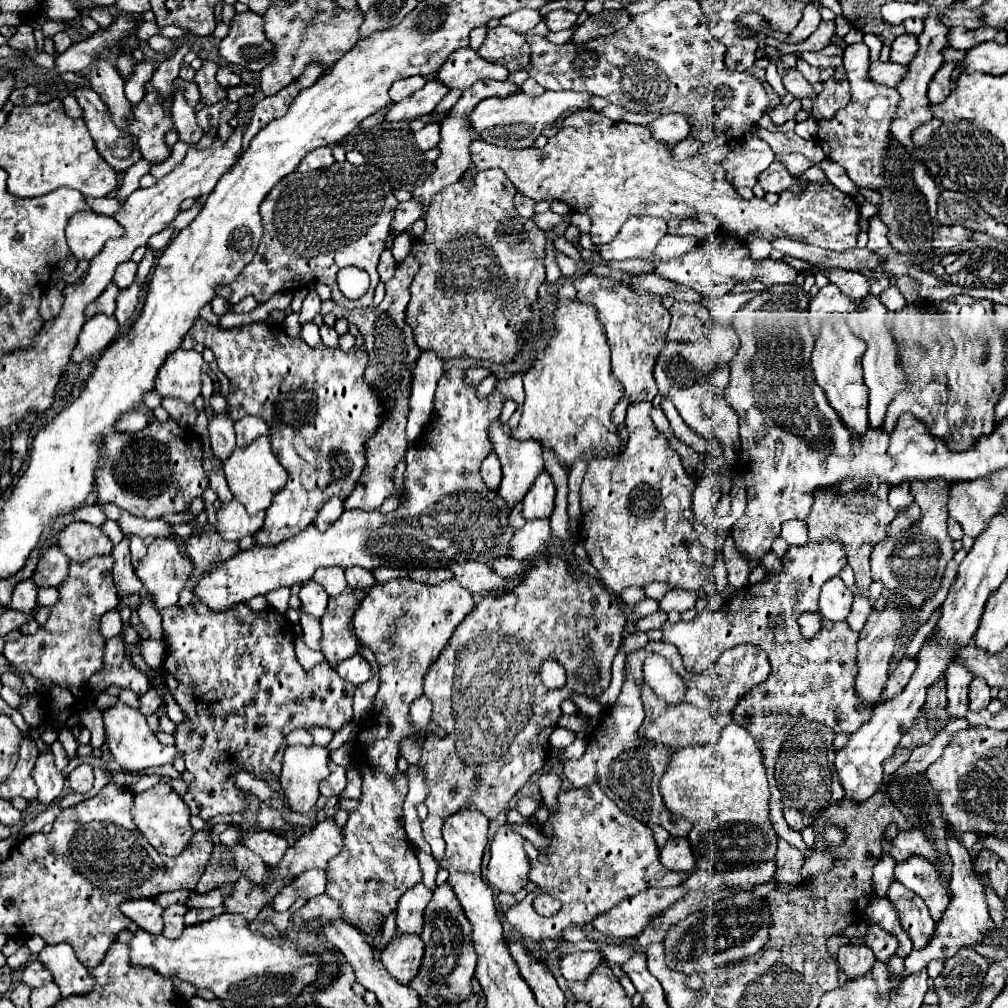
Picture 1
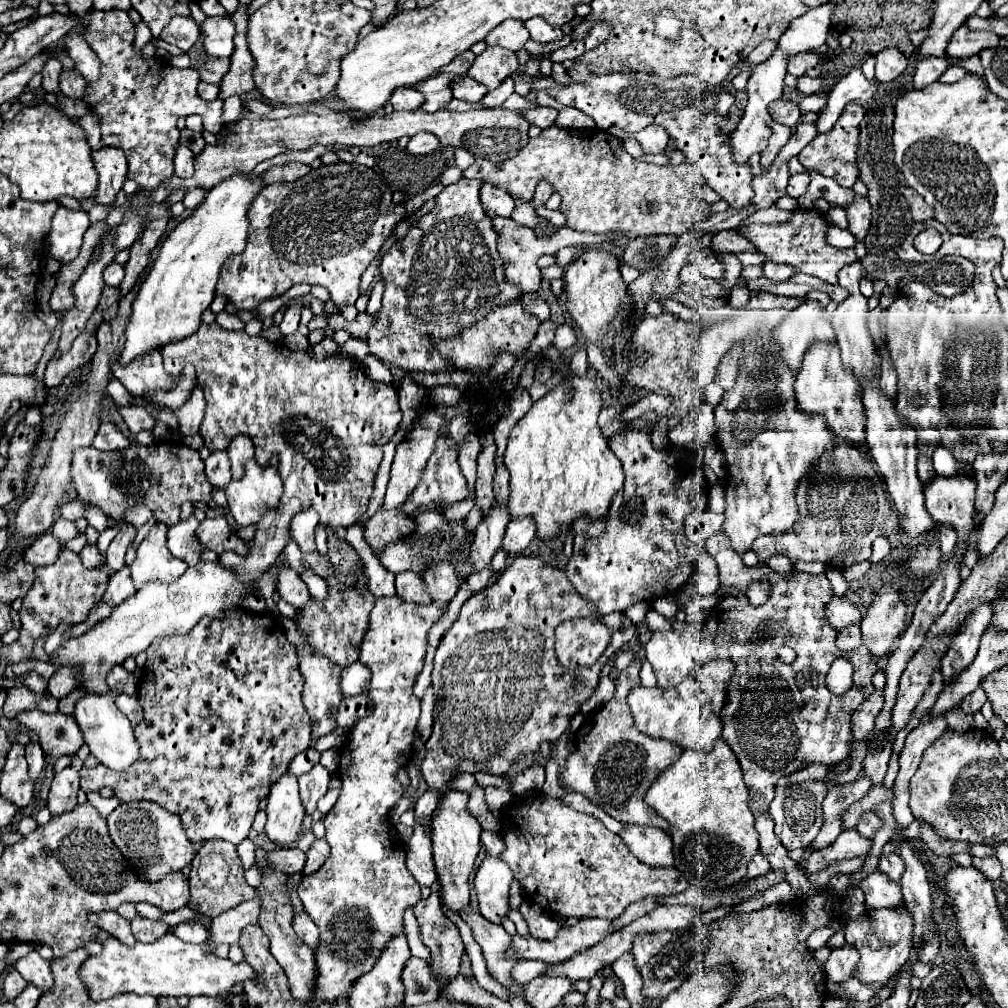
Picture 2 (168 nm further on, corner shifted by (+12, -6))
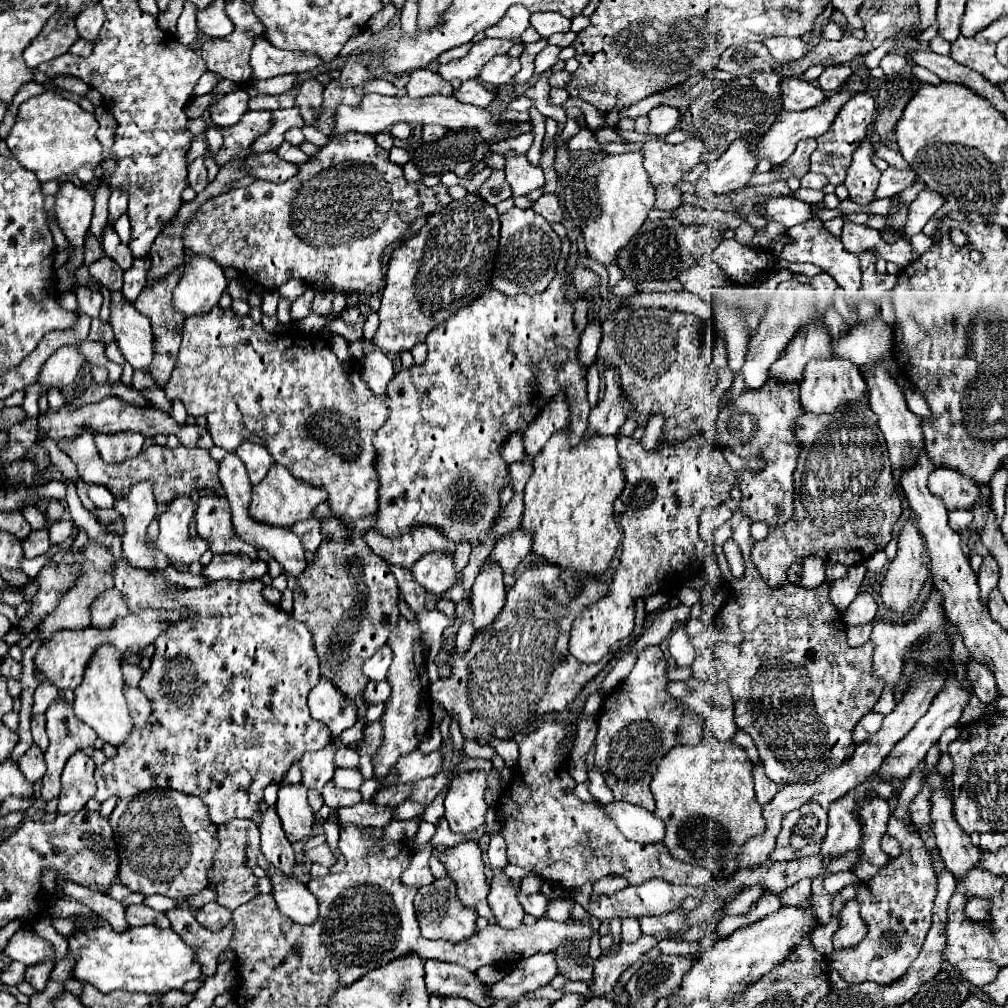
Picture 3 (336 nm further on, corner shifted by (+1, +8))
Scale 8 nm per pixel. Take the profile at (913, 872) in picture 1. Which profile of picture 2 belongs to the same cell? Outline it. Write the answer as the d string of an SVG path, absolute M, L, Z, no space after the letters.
M888 853L888 855L882 855L880 857L880 863L878 863L878 871L888 875L892 881L900 881L900 875L904 873L904 861L896 855L896 853Z

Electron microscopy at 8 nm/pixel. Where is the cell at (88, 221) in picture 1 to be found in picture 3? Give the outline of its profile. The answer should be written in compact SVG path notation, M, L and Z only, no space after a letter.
M65 181L55 199L55 215L65 237L77 251L81 251L93 215L91 193L83 187L75 187L71 181Z

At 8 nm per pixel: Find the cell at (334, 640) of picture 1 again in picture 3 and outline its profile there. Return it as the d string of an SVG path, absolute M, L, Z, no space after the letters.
M319 679L319 683L309 693L309 709L311 717L325 723L333 737L339 737L345 729L353 727L357 721L355 701L343 695L337 685L331 685L327 679Z

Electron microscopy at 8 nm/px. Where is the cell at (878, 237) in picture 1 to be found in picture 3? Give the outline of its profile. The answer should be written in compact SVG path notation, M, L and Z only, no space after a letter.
M865 139L853 153L853 163L847 171L845 185L849 189L849 199L857 205L869 205L875 199L875 189L879 185L881 171L871 163L873 147Z

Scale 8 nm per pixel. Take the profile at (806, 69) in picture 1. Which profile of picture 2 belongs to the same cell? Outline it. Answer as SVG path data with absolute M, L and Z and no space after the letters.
M798 77L798 91L802 91L804 95L812 95L818 93L824 87L824 79L822 77Z

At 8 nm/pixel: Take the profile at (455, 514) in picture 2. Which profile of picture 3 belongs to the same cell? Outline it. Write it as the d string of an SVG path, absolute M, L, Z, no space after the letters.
M427 553L411 567L411 571L415 581L435 595L449 591L457 581L453 553Z

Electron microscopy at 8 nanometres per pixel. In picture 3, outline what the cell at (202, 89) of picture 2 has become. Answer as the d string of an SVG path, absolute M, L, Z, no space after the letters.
M207 71L207 73L199 79L199 83L197 83L197 87L195 87L195 95L207 95L207 93L211 93L213 87L217 85L217 81L219 81L219 77L217 77L215 73Z

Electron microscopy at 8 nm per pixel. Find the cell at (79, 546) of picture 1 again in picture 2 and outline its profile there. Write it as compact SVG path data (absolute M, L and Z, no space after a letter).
M46 531L44 535L36 537L36 541L28 549L24 549L22 559L26 563L30 563L32 567L50 565L50 563L54 563L58 559L60 547L62 547L60 541L56 541L56 537L50 531Z

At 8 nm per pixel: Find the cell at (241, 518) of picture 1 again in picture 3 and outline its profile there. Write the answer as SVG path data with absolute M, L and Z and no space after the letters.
M207 495L199 499L197 509L197 531L199 537L207 539L213 553L241 553L257 559L257 549L243 541L231 523L231 509L225 497Z

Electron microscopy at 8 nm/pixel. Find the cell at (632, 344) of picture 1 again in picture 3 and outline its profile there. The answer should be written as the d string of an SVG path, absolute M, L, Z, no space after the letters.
M639 151L607 155L605 159L589 165L577 177L571 175L565 187L565 209L585 237L589 259L601 263L603 267L617 263L619 253L645 223L653 201L655 189L647 179L643 155Z

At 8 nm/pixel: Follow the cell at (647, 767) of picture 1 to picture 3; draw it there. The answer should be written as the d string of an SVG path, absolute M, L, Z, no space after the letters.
M657 645L639 653L631 675L605 695L597 713L597 737L593 767L599 769L617 801L627 801L655 811L649 783L663 755L675 745L695 745L703 739L703 719L685 713L667 693L665 655Z

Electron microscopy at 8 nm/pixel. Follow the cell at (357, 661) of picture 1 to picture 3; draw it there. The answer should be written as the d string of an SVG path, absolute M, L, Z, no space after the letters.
M383 645L373 657L369 657L363 665L363 673L371 679L371 681L383 681L385 675L387 675L387 669L391 665L391 647L389 645Z

